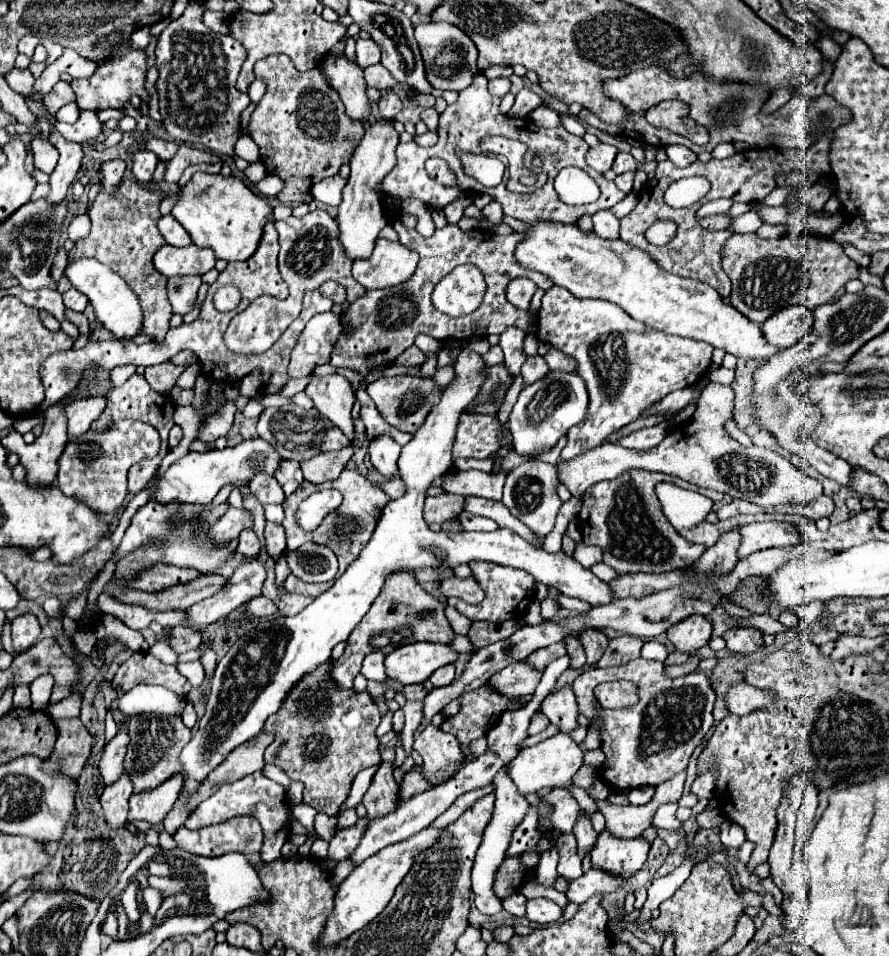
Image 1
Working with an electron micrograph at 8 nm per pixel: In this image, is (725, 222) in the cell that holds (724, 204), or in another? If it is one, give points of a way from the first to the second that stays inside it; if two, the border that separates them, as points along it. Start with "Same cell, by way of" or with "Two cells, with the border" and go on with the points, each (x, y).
Two cells, with the border (698, 219), (703, 219), (714, 215), (727, 215)

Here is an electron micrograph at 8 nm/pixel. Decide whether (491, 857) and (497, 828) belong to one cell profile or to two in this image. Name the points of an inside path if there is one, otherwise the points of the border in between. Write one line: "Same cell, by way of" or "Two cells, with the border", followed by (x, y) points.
Same cell, by way of (495, 843)

